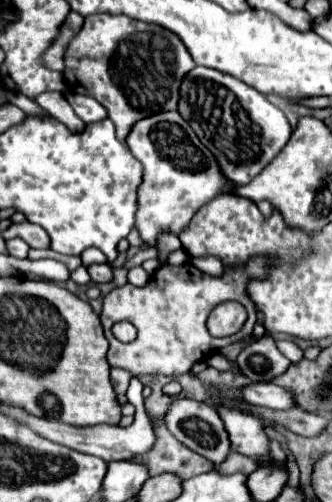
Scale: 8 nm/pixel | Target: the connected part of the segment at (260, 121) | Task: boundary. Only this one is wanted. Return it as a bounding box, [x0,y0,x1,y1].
[178,67,292,185]

